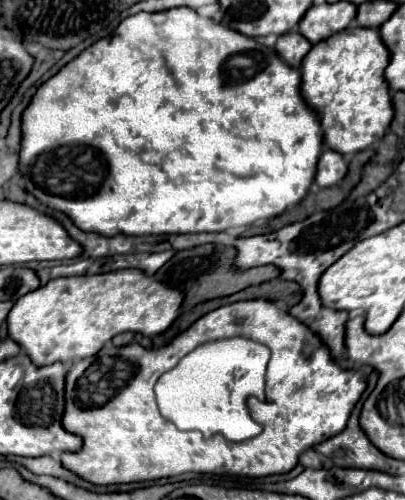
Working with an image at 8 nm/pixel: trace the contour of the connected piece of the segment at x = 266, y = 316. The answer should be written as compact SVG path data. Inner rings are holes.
M265 298L243 300L205 314L163 348L147 350L137 342L117 348L109 342L97 356L81 358L71 364L63 426L83 436L83 448L77 454L63 454L61 462L93 484L143 482L185 472L253 478L283 474L295 468L305 450L347 426L349 414L365 388L365 374L337 366L323 340L287 310L281 310L275 302ZM231 336L251 338L271 350L265 388L267 398L263 402L247 398L249 412L263 424L263 430L257 438L245 442L229 442L223 436L211 436L207 442L201 432L183 432L159 414L153 386L163 372L175 368L177 362L199 344ZM303 340L305 344L313 342L315 352L311 356L303 354Z

